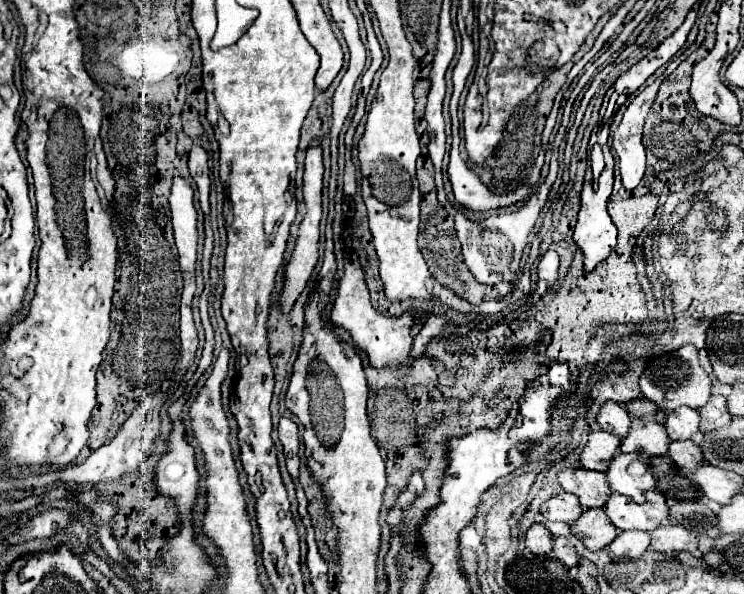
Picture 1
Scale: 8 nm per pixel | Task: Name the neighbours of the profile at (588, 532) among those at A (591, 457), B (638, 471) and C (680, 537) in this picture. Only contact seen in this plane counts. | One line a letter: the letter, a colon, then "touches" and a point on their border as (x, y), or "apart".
A: apart
B: apart
C: apart

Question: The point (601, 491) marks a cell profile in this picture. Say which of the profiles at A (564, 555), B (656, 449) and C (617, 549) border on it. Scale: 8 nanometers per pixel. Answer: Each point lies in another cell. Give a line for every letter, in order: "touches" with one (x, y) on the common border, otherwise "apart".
A: apart
B: apart
C: apart

